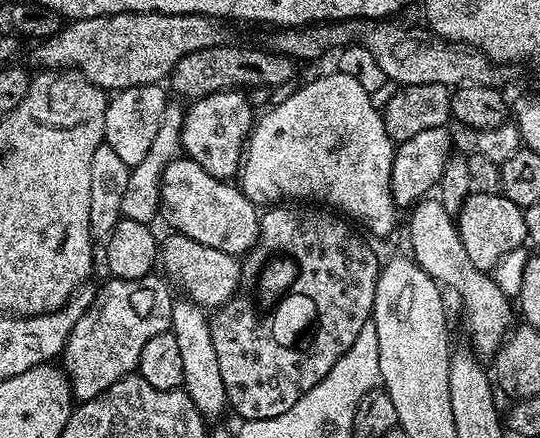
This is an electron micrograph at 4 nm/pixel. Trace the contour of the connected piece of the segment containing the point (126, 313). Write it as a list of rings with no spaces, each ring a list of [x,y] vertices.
[[[153,274],[140,280],[110,278],[106,282],[72,328],[60,355],[61,367],[70,381],[71,395],[79,403],[94,399],[116,380],[135,373],[144,345],[153,336],[167,333],[171,326],[175,301],[169,283],[161,275]]]

